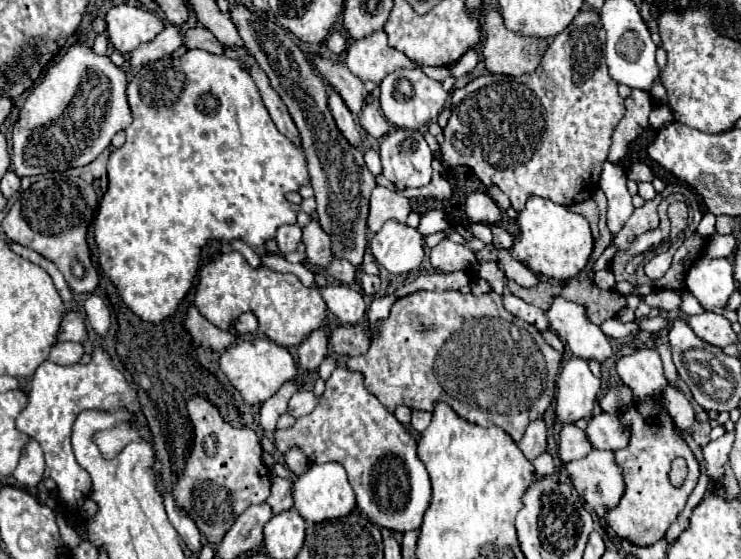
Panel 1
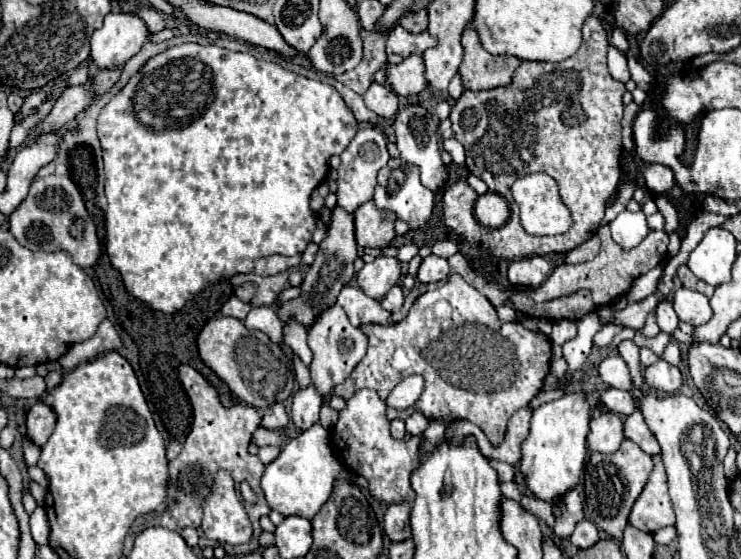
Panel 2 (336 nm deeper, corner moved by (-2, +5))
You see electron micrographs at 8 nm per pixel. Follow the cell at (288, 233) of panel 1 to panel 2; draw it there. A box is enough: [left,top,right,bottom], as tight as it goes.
[255,254,301,276]

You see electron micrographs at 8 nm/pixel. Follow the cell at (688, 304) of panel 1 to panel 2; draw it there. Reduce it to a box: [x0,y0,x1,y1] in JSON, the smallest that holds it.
[551,319,577,346]

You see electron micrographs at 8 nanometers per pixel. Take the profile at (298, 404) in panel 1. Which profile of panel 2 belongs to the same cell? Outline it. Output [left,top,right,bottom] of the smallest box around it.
[263,404,289,430]

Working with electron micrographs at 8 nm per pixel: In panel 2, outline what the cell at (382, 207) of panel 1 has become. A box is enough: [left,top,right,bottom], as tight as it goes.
[355,200,397,248]

